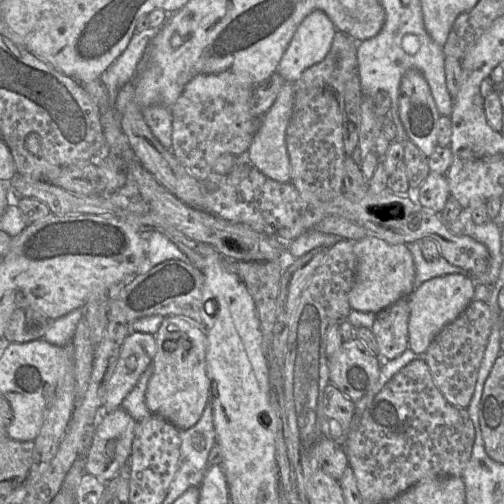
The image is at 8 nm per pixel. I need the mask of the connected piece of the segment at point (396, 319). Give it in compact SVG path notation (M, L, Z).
M404 297L376 314L372 333L381 359L391 360L408 348L409 297Z

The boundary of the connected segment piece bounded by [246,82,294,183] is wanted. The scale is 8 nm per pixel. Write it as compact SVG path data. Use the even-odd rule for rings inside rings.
M286 82L281 88L275 102L260 120L260 127L247 151L246 159L267 178L279 182L290 183L291 165L286 145L286 130L294 105L293 83Z

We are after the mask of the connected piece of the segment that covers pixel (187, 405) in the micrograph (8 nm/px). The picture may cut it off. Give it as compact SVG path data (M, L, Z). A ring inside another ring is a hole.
M179 316L164 317L155 334L156 352L153 358L153 373L145 392L146 406L152 415L157 415L179 430L194 426L210 401L210 380L206 369L207 338L203 328Z

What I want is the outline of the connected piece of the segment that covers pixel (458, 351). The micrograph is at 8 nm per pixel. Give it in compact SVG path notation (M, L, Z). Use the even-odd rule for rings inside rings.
M472 300L458 318L435 336L424 353L435 386L451 405L468 407L492 326L493 314L487 303Z

